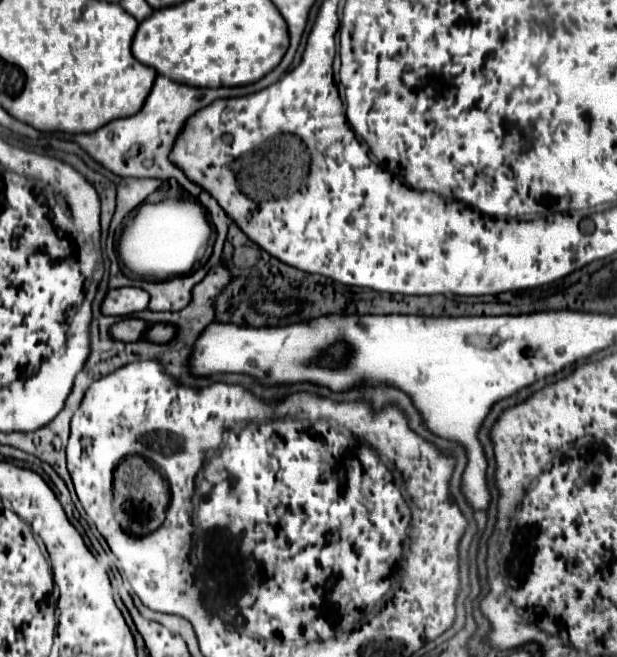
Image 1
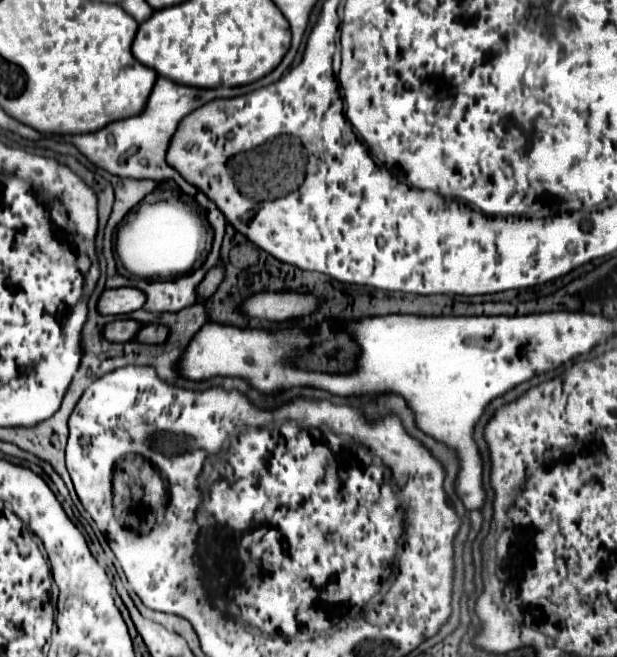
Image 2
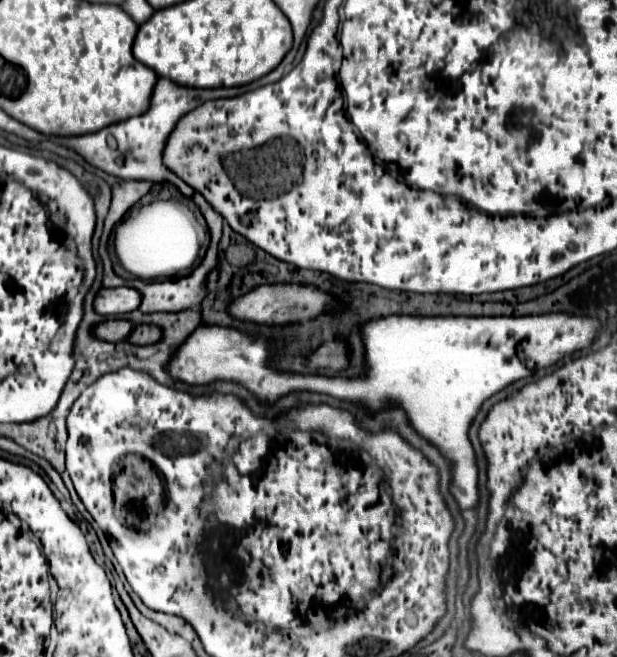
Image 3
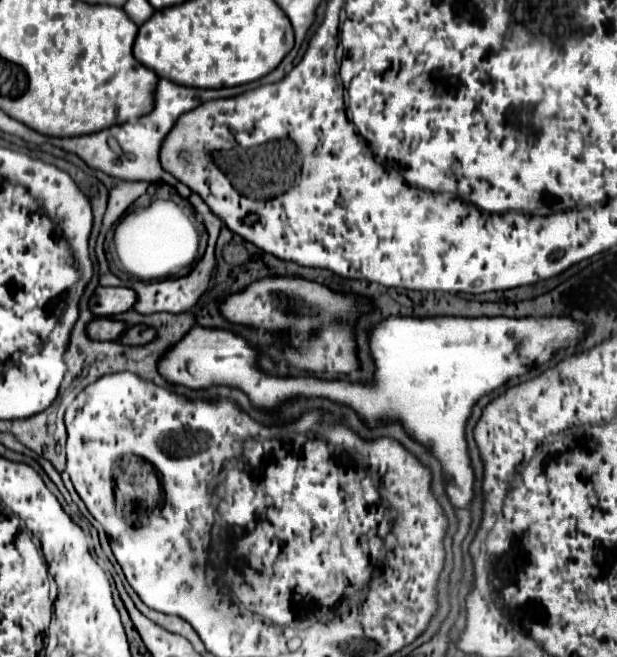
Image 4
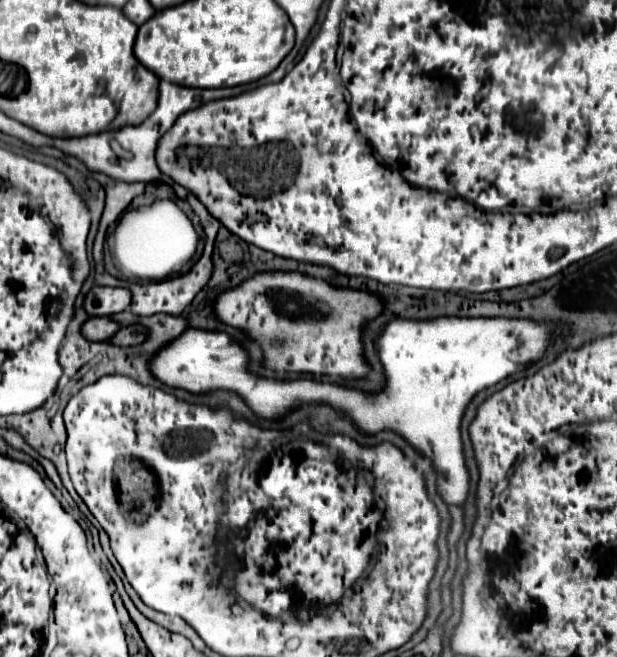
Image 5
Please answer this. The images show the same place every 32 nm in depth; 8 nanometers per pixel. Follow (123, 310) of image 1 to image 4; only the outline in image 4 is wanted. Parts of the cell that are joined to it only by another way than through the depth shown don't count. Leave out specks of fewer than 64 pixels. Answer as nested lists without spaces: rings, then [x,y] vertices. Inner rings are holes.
[[[98,286],[88,300],[88,308],[96,316],[114,316],[134,306],[134,290]]]

